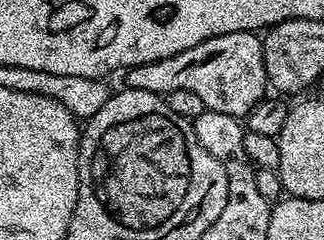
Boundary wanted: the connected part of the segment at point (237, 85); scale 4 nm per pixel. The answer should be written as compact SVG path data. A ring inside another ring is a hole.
M252 31L246 33L227 33L226 35L218 35L214 39L206 39L202 43L198 43L198 47L190 47L190 51L182 51L178 55L170 55L166 59L158 59L154 63L136 65L133 69L127 70L127 72L123 74L123 77L123 84L129 89L141 89L142 91L150 91L151 93L159 93L161 95L169 93L170 91L194 91L194 95L201 97L205 109L213 109L222 115L230 115L231 117L239 117L241 119L247 118L251 110L266 97L264 89L267 90L269 88L266 67L264 66L264 47L261 38Z

